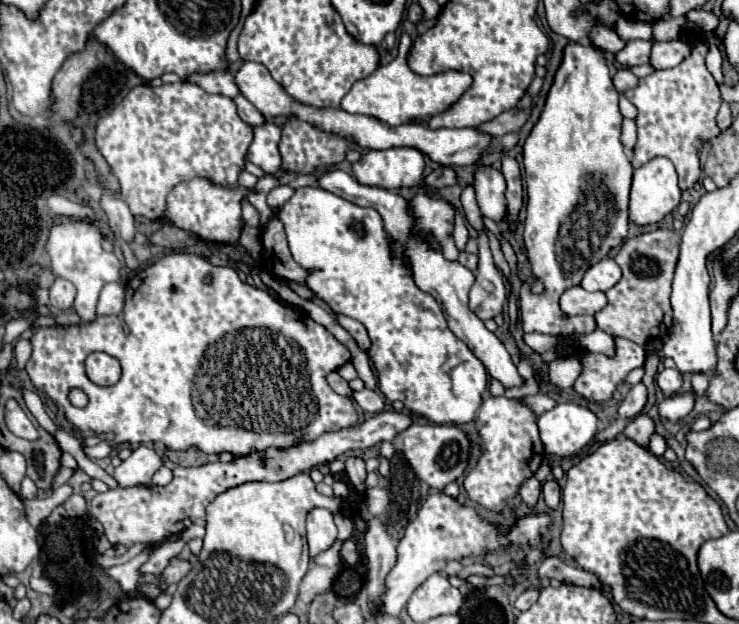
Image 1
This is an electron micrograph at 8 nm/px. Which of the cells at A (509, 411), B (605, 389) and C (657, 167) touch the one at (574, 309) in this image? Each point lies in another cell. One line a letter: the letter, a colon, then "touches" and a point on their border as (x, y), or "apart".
A: apart
B: apart
C: apart

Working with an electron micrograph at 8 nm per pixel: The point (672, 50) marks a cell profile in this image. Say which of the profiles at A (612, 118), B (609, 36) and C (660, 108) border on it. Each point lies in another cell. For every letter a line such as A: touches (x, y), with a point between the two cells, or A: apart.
A: apart
B: apart
C: touches (681, 60)

